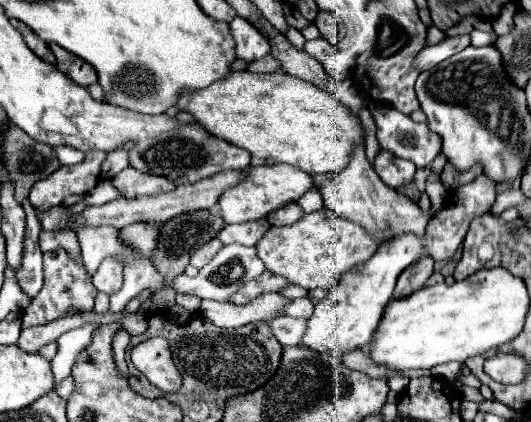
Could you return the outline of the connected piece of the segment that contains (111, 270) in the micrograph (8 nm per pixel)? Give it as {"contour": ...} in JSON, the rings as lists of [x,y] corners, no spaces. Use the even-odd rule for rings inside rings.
{"contour":[[[106,258],[94,274],[94,286],[98,292],[104,294],[114,294],[122,288],[122,264],[116,262],[114,258]]]}

